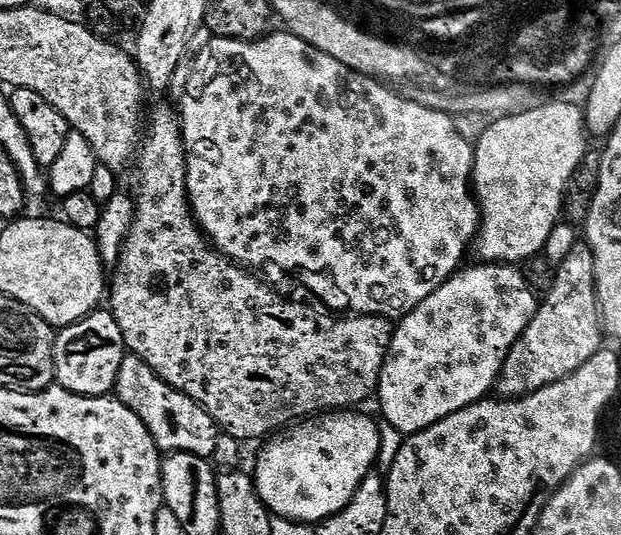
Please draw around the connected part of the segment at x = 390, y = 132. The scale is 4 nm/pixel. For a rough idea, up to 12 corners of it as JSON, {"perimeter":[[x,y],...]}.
{"perimeter":[[213,38],[182,187],[221,255],[393,321],[482,216],[447,110]]}

